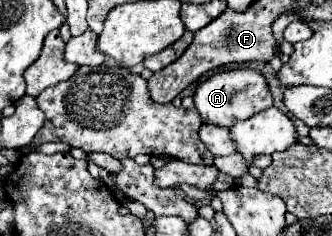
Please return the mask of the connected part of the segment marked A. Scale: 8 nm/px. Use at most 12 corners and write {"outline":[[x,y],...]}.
{"outline":[[253,68],[205,78],[195,94],[201,120],[229,128],[273,106]]}

